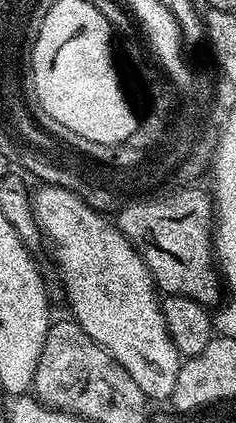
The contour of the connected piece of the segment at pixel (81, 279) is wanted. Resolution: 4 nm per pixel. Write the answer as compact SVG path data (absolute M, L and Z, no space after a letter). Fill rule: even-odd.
M46 183L39 186L39 189L36 187L31 197L31 208L35 212L40 233L55 251L55 264L59 267L59 276L63 279L64 286L67 287L67 304L71 307L70 315L75 323L117 363L125 366L125 370L129 370L129 378L133 378L133 382L141 386L148 401L166 401L173 394L181 357L169 338L155 280L149 274L138 251L104 213L95 211L77 193L68 189Z

